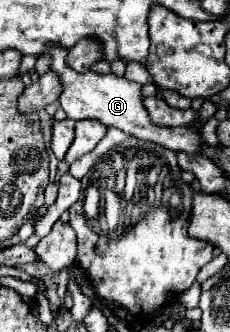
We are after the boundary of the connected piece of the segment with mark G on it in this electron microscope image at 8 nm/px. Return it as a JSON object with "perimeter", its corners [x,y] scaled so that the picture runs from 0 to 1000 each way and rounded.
{"perimeter":[[[209,136],[209,148],[191,160],[217,166],[217,214],[243,214],[243,226],[270,244],[270,280],[261,280],[252,304],[304,358],[322,358],[322,364],[417,358],[417,364],[452,370],[461,383],[513,383],[539,401],[565,401],[626,425],[670,425],[722,449],[809,455],[817,467],[870,467],[878,419],[870,419],[861,395],[826,395],[809,383],[757,383],[757,389],[687,383],[643,358],[643,340],[617,316],[617,280],[609,280],[617,256],[548,244],[539,232],[513,232],[496,220],[452,226],[452,232],[435,232],[435,226],[374,232],[365,220],[339,220],[287,196],[296,148],[261,148],[252,136]]]}

